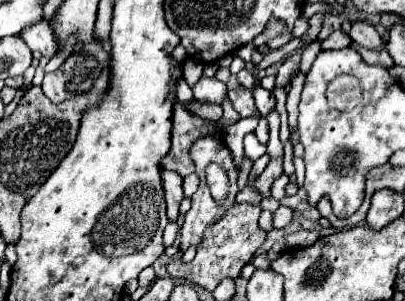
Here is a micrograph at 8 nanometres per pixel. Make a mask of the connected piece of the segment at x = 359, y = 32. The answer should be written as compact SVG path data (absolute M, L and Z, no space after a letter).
M364 21L352 23L350 37L352 41L356 41L360 47L366 47L366 49L382 49L386 45L386 41L378 35L378 31L370 23L364 23Z

